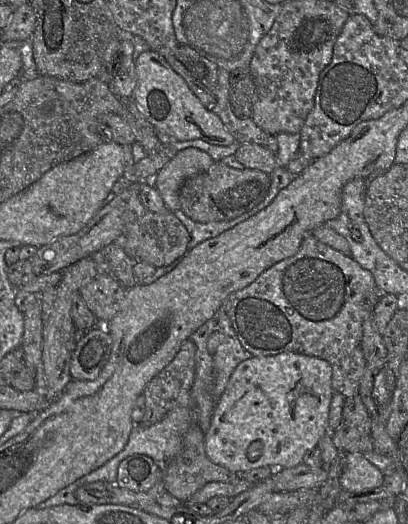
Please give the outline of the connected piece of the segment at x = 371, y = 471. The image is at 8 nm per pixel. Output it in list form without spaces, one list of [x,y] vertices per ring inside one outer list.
[[[346,454],[340,477],[340,486],[346,492],[365,494],[378,488],[383,482],[384,475],[362,454]]]

